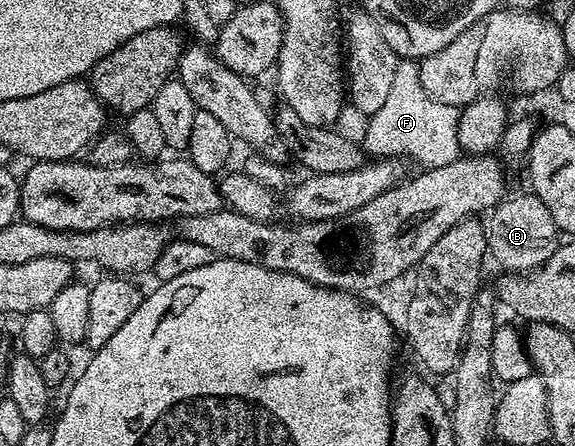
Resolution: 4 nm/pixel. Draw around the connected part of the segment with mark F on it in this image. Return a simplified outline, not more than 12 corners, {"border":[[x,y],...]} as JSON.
{"border":[[400,59],[361,147],[373,158],[453,163],[458,107],[435,101]]}

